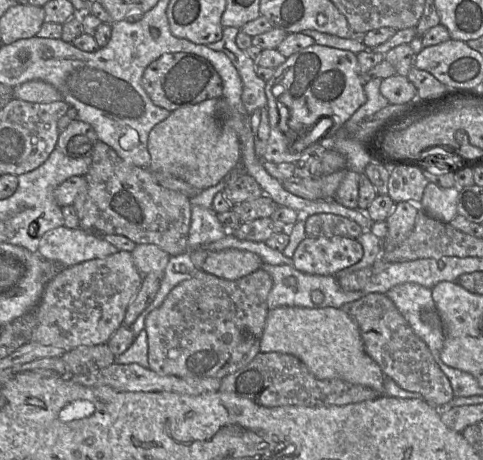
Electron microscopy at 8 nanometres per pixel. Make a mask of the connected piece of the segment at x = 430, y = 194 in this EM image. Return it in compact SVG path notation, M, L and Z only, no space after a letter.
M429 182L418 206L431 217L449 223L457 215L459 190L456 186L442 188Z

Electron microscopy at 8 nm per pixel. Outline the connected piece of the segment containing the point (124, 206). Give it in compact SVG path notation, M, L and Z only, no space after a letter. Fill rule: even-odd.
M98 139L84 178L86 186L72 203L81 229L104 235L122 235L137 245L155 244L170 257L187 251L192 208L190 198L162 187L148 168L125 162L113 148Z

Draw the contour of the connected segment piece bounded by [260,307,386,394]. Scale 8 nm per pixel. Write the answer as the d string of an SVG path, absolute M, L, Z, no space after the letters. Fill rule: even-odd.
M277 307L268 311L260 352L280 352L302 361L320 380L341 379L383 394L386 376L367 355L357 323L341 308Z

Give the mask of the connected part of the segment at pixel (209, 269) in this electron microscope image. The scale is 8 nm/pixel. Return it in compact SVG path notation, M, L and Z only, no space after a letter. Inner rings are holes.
M230 248L209 252L201 270L226 280L237 280L256 271L262 264L257 254Z

